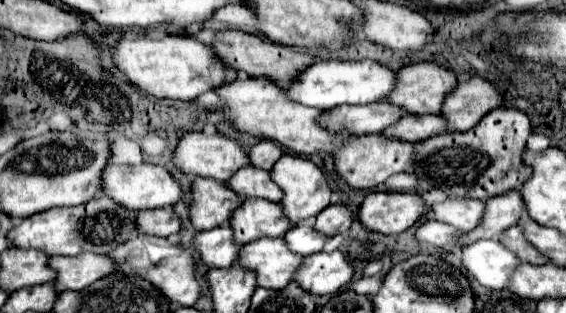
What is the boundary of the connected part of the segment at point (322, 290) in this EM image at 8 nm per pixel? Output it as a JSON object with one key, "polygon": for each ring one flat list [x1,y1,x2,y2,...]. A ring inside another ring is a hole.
{"polygon":[[320,251,304,257,304,263,294,279,312,295,334,295,338,289,352,283,354,273,356,269,352,259,342,251]]}

